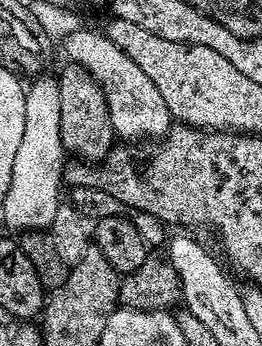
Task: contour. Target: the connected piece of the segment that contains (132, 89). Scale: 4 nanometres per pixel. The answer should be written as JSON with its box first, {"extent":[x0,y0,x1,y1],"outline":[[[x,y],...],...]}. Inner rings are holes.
{"extent":[64,30,174,140],"outline":[[[76,30],[64,38],[64,50],[69,63],[81,66],[104,90],[110,108],[113,131],[124,140],[144,140],[140,138],[163,139],[174,119],[162,100],[162,92],[154,88],[154,80],[146,76],[116,43],[112,43],[104,32],[96,30]]]}

